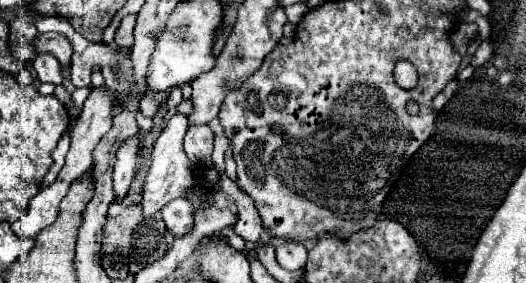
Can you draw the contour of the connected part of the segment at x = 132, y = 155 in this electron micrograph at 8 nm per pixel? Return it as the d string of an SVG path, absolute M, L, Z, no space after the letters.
M134 134L134 136L128 138L128 142L122 142L122 146L116 152L116 166L114 166L116 198L126 196L126 192L128 192L132 180L134 180L138 150L140 150L140 134Z

